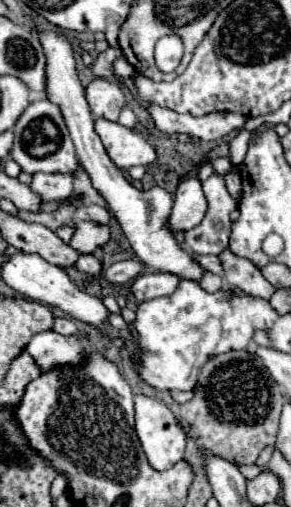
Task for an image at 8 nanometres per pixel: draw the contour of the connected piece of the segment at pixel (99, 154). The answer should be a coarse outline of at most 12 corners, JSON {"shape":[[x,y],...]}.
{"shape":[[57,31],[47,99],[59,105],[81,167],[151,269],[201,281],[169,229],[173,197],[135,189],[93,131],[73,49]]}

